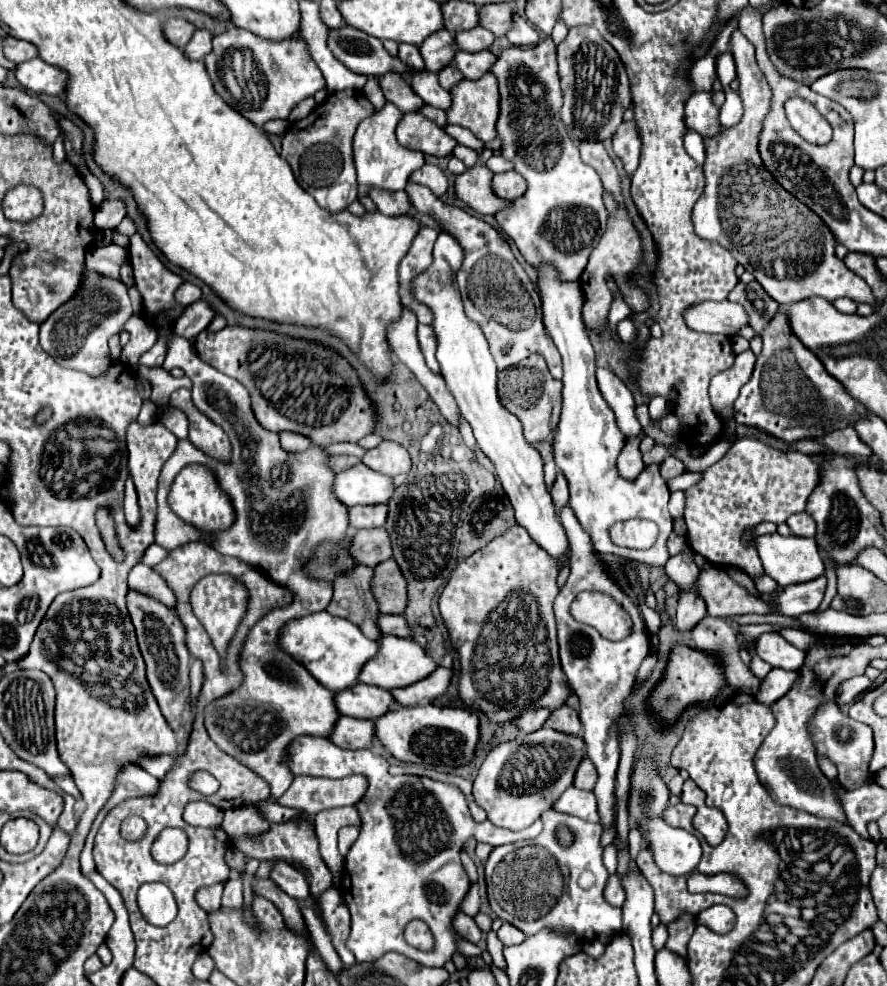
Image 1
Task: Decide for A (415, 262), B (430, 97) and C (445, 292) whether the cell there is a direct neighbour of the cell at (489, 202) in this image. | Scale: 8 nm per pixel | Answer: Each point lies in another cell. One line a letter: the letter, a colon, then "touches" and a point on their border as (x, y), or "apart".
A: apart
B: apart
C: apart

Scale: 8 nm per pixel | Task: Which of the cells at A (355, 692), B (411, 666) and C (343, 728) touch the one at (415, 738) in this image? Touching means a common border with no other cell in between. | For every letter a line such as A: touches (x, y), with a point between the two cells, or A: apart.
A: touches (386, 712)
B: apart
C: touches (374, 730)

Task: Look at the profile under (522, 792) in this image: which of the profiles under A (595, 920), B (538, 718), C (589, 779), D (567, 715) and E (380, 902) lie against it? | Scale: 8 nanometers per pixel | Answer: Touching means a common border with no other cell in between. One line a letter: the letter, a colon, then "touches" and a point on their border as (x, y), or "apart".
A: touches (545, 810)
B: touches (533, 731)
C: touches (577, 769)
D: touches (562, 732)
E: touches (511, 829)

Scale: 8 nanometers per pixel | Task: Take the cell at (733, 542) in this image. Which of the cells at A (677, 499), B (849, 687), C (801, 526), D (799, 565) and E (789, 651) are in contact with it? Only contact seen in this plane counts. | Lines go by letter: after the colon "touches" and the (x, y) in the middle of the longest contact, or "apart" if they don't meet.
A: touches (684, 504)
B: apart
C: touches (794, 514)
D: touches (759, 557)
E: apart

